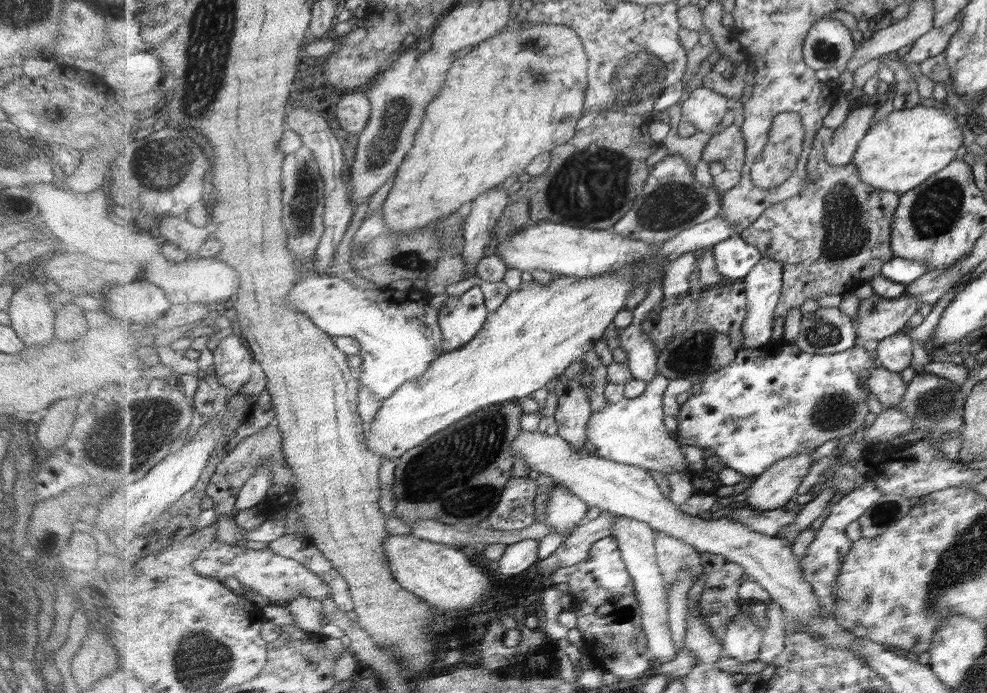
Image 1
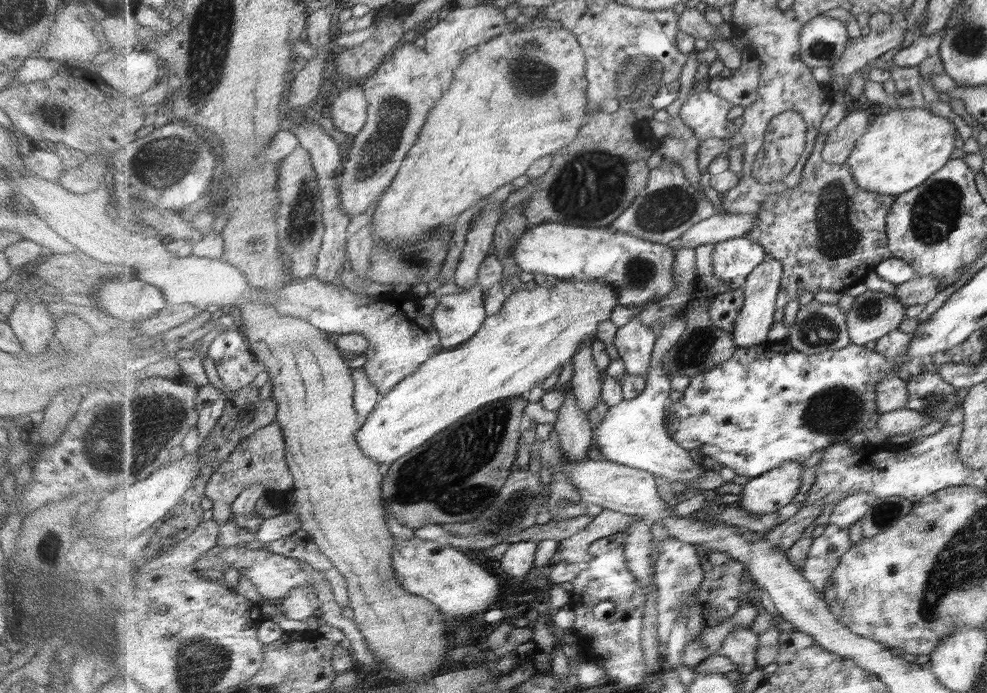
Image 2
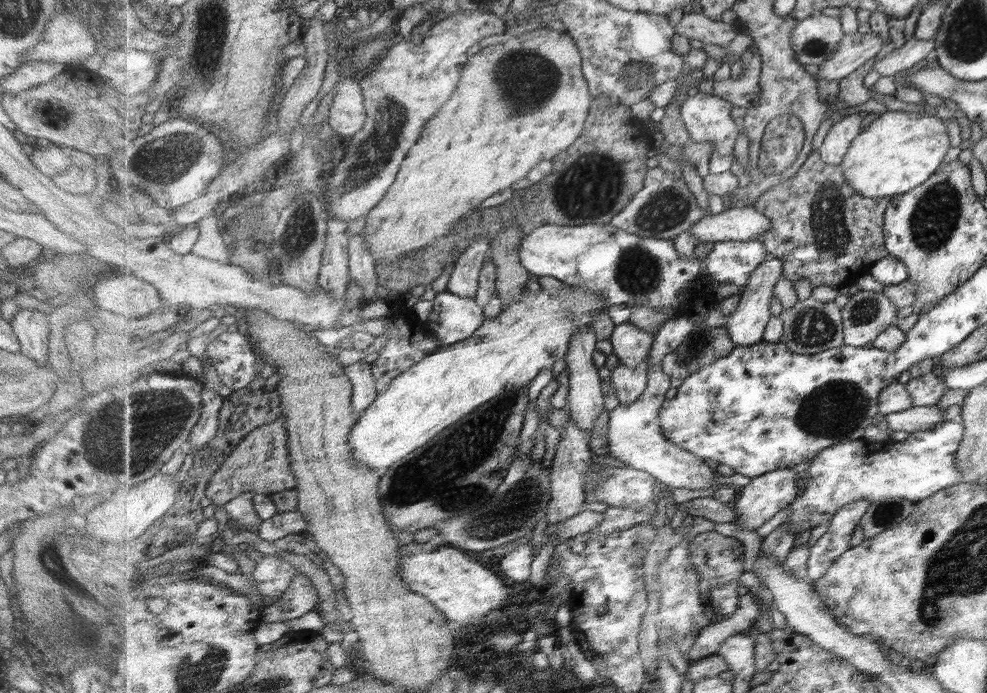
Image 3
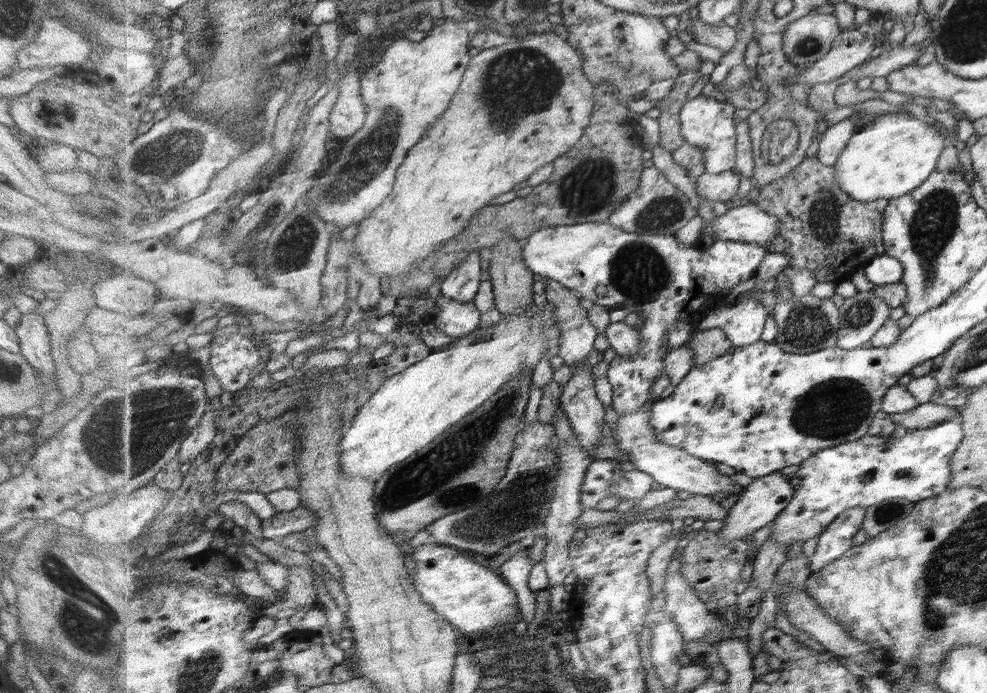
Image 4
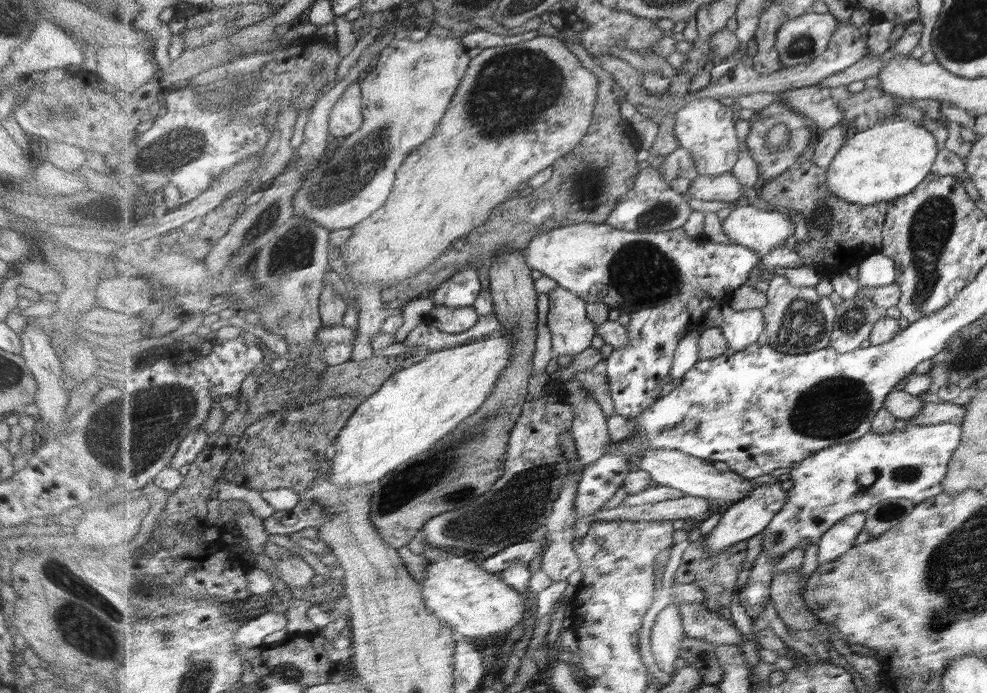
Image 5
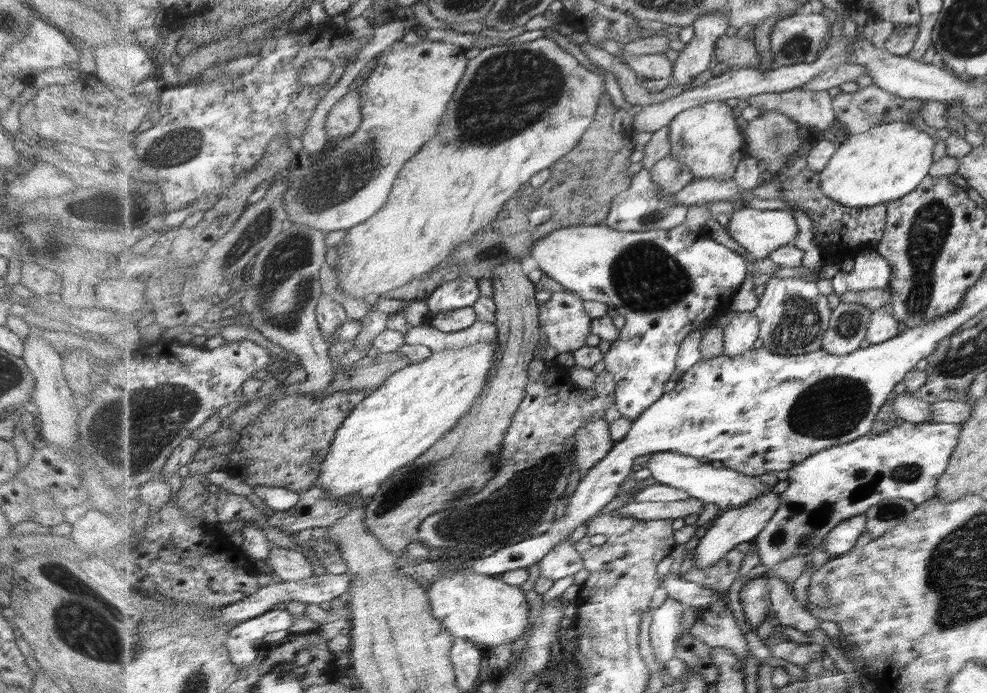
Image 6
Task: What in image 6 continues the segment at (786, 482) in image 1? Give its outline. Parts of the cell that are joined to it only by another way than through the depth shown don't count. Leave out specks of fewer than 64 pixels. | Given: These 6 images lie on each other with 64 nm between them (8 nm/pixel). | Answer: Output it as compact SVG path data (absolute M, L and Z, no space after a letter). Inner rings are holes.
M768 490L756 500L748 502L741 508L732 508L722 513L706 531L705 536L699 541L695 549L695 560L699 568L707 568L718 564L722 558L731 553L735 547L743 543L752 543L763 532L763 529L769 524L769 521L775 516L780 505L780 494L775 490Z

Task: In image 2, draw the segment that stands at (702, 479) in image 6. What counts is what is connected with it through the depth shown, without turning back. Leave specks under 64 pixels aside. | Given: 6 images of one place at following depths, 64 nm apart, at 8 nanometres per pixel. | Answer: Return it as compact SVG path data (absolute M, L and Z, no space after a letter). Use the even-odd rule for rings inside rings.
M675 320L667 324L667 328L663 330L663 336L657 338L650 364L651 374L646 376L646 390L643 390L638 398L608 408L601 425L594 429L593 434L600 452L610 461L646 470L670 483L682 482L690 487L708 468L702 461L693 460L690 450L683 448L674 438L671 438L667 430L666 408L672 389L672 377L662 365L662 357L681 341L685 333L687 333L685 320Z

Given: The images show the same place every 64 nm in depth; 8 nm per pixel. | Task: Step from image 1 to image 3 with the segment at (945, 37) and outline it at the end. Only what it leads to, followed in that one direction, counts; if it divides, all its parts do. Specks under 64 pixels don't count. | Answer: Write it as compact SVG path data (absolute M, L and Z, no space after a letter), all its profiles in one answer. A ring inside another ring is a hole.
M911 38L902 47L893 49L884 58L877 60L873 64L873 71L877 71L880 76L895 77L913 69L921 60L927 60L935 48L936 42L933 38L931 40Z

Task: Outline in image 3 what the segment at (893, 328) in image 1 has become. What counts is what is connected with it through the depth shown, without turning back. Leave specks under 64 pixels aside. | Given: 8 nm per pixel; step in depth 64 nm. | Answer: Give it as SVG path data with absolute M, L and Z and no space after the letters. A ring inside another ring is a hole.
M869 290L850 296L842 308L845 345L863 347L897 322L897 306L884 293Z

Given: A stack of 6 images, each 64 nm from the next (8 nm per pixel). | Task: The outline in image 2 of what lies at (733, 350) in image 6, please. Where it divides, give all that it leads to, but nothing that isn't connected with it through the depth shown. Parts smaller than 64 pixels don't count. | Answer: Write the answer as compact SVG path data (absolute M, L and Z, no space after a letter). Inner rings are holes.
M767 258L756 270L747 278L745 284L746 302L743 311L737 318L737 326L733 332L734 340L739 347L757 346L767 342L769 330L775 323L775 310L777 310L777 300L779 292L782 291L782 277L784 266L775 258Z

